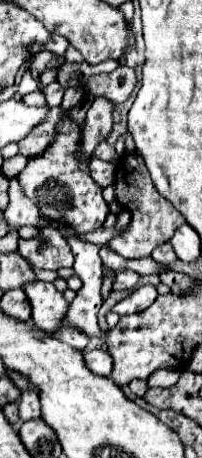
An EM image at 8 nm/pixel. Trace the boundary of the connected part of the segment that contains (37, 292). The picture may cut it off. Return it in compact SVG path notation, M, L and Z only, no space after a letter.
M43 281L29 283L23 287L23 291L27 293L33 309L33 323L47 333L57 333L63 327L63 319L69 309L69 303L65 301L63 293L59 293L53 283Z

